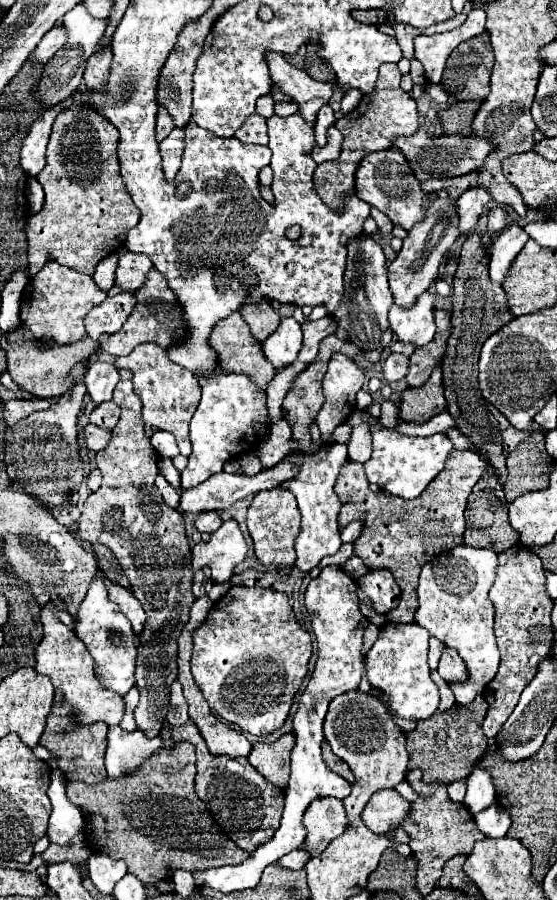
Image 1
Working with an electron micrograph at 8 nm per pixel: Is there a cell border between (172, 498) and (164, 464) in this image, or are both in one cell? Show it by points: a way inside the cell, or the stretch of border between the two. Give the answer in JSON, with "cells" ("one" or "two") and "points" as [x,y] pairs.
{"cells":"two","points":[[159,474],[163,475],[163,477],[165,477],[165,479],[167,479],[167,481],[173,487],[175,487],[175,489],[180,490]]}

